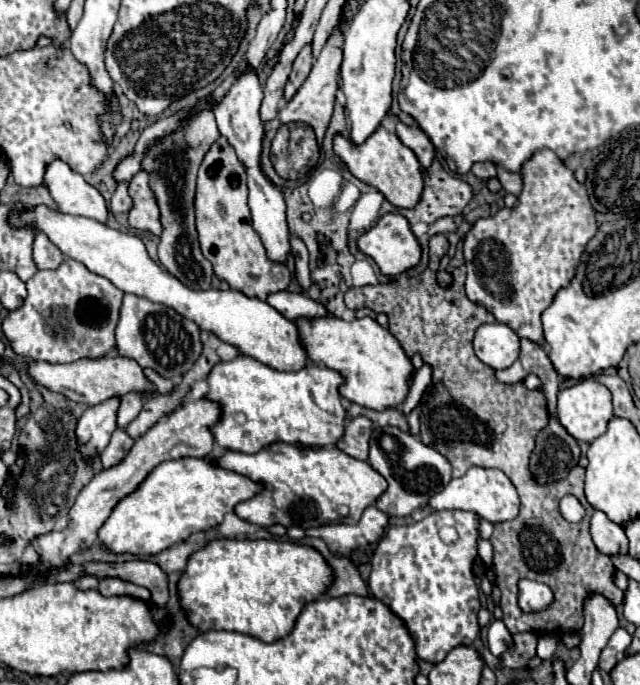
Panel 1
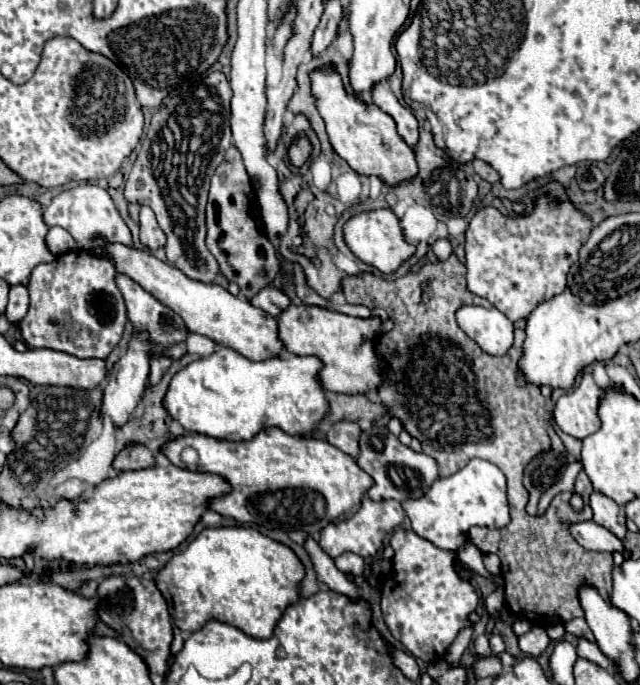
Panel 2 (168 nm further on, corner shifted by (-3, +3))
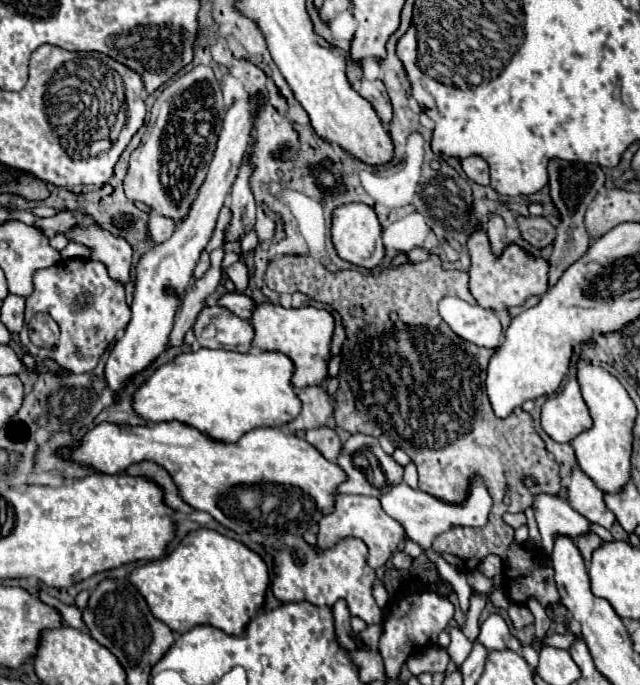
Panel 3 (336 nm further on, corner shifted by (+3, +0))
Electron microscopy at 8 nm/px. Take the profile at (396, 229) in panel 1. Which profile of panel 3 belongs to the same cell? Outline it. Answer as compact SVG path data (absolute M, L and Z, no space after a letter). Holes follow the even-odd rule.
M345 204L333 212L333 228L331 228L333 244L339 256L355 266L373 270L383 262L385 246L383 246L381 234L383 234L383 228L379 224L379 218L375 210L367 204Z

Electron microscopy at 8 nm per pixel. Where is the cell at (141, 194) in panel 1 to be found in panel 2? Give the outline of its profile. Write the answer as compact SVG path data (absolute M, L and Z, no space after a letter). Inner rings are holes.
M141 207L141 215L139 215L139 239L141 239L143 247L149 249L149 251L155 251L155 249L159 249L159 247L165 245L165 233L157 225L155 213L149 207Z

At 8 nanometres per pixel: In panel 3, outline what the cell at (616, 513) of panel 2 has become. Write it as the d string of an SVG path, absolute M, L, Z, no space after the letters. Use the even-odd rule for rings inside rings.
M579 468L573 470L567 490L571 508L583 514L589 522L611 530L611 526L615 524L615 514L605 506L603 492Z

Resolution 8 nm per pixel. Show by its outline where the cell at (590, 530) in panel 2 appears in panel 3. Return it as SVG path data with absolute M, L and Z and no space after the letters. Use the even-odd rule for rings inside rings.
M549 494L537 496L533 510L541 532L541 546L545 552L551 552L559 536L577 540L579 536L585 536L591 532L589 520L579 512L575 512L569 506L569 502L561 500L559 496L549 496Z

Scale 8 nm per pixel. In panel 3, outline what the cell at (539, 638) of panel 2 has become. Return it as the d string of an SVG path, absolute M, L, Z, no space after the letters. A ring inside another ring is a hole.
M493 614L483 622L477 642L481 642L489 650L505 650L505 648L509 648L509 650L521 652L521 642L511 634L507 622L499 614Z

